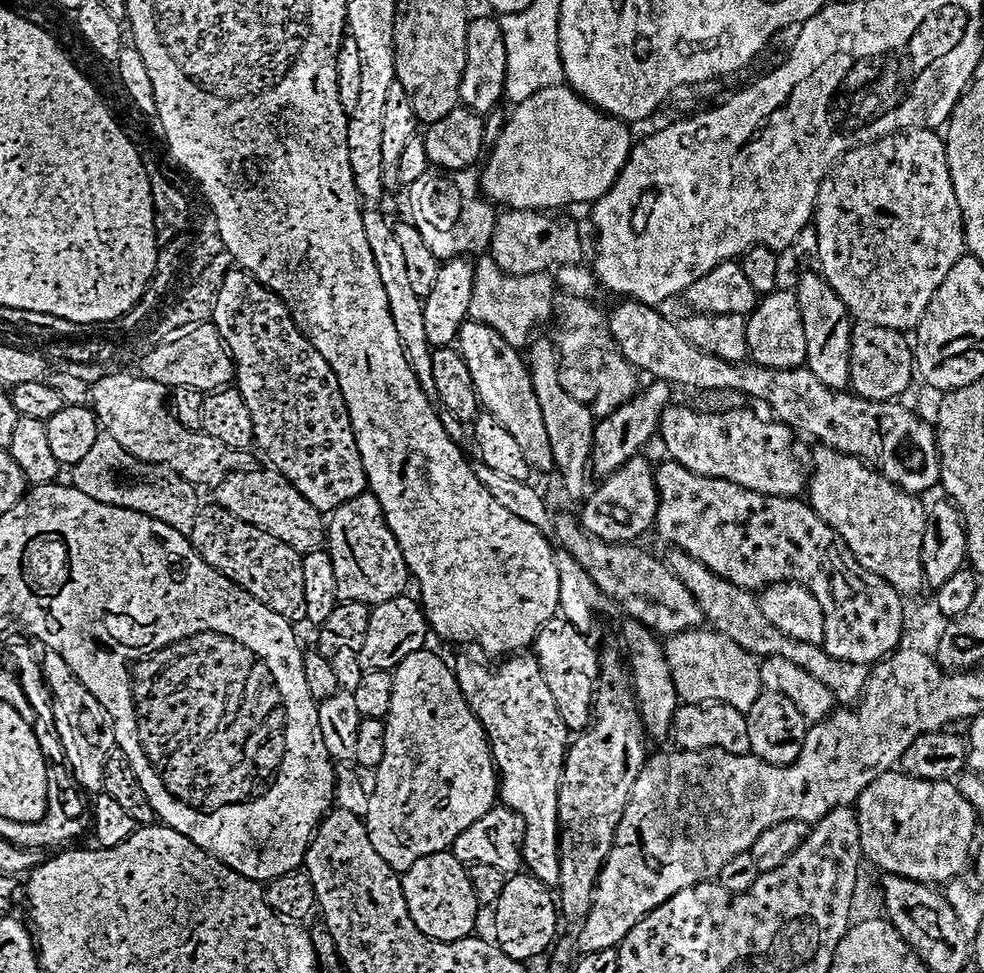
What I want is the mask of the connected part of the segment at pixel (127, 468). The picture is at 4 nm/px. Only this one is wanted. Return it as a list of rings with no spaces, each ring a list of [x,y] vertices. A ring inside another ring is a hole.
[[[105,430],[97,435],[94,444],[86,450],[86,454],[82,454],[79,462],[71,465],[70,472],[72,487],[82,490],[82,494],[90,494],[90,498],[98,502],[138,510],[150,518],[158,518],[158,522],[166,522],[166,526],[174,526],[174,530],[182,533],[187,533],[194,522],[198,507],[197,485],[180,477],[166,465],[148,463],[132,456]]]

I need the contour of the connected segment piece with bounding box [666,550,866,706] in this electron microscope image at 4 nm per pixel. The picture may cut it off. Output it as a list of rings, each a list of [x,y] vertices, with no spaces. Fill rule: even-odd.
[[[679,550],[669,553],[666,556],[668,567],[689,590],[694,602],[701,608],[703,619],[715,631],[721,632],[723,636],[730,638],[730,642],[742,646],[742,650],[757,658],[777,656],[802,666],[802,670],[807,670],[814,678],[818,678],[818,682],[823,682],[831,690],[833,701],[837,705],[852,706],[861,699],[866,679],[865,665],[831,657],[819,643],[795,640],[790,638],[790,634],[782,634],[782,630],[778,630],[778,626],[774,626],[774,622],[770,622],[770,618],[762,614],[759,599],[755,595],[751,596],[753,593],[749,589],[734,586],[734,582],[714,574],[714,570],[702,566],[702,562],[698,562],[698,558],[690,554]]]

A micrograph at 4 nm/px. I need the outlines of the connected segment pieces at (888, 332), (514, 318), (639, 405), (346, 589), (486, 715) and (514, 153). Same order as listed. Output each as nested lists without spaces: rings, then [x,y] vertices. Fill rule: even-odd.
[[[877,324],[851,325],[848,348],[848,383],[851,391],[867,400],[896,400],[914,380],[914,352],[903,331]]]
[[[484,254],[474,264],[474,290],[470,294],[468,316],[493,327],[512,347],[520,350],[529,343],[536,323],[551,317],[553,295],[554,280],[547,271],[510,274],[490,254]]]
[[[653,379],[652,385],[645,390],[644,396],[633,395],[632,399],[624,404],[616,404],[613,412],[608,412],[604,417],[595,421],[592,430],[592,458],[590,461],[591,471],[599,474],[613,472],[632,456],[637,455],[638,448],[646,443],[648,439],[655,437],[658,432],[660,415],[664,408],[668,407],[673,399],[673,385],[667,380]]]
[[[370,491],[359,492],[354,498],[342,502],[340,506],[332,509],[330,519],[326,524],[326,550],[334,562],[337,601],[353,600],[369,606],[381,604],[401,595],[407,589],[404,587],[410,584],[410,573],[402,558],[402,550],[398,546],[394,534],[388,529],[388,523],[378,498]]]
[[[512,654],[501,660],[504,661],[493,668],[488,664],[479,664],[476,660],[460,660],[454,664],[456,681],[470,710],[488,736],[492,763],[498,773],[499,803],[520,817],[520,859],[523,867],[531,875],[537,876],[543,884],[556,886],[560,869],[558,786],[560,772],[564,769],[564,756],[568,753],[570,730],[564,725],[562,714],[558,714],[556,699],[554,694],[550,694],[550,686],[546,686],[546,678],[542,678],[535,655]]]
[[[561,82],[550,86],[549,88],[543,88],[538,90],[536,94],[530,98],[523,100],[521,104],[515,105],[511,109],[512,117],[503,121],[500,129],[500,135],[495,137],[494,143],[496,144],[487,153],[486,159],[483,161],[484,169],[479,169],[478,175],[480,177],[480,190],[484,193],[487,199],[495,202],[500,206],[507,206],[508,208],[535,208],[537,210],[556,210],[552,208],[560,208],[563,204],[580,204],[583,200],[587,202],[595,202],[600,199],[601,196],[605,196],[609,188],[616,182],[616,175],[622,170],[622,166],[628,161],[628,156],[632,153],[632,146],[634,143],[634,137],[628,133],[629,125],[625,121],[620,120],[616,116],[610,116],[600,111],[599,108],[595,108],[593,104],[588,100],[582,99],[574,89],[569,88],[567,83]]]

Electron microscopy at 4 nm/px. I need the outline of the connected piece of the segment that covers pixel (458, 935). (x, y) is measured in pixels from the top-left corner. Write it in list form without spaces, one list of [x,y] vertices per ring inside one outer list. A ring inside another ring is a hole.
[[[451,851],[435,852],[426,858],[418,858],[400,876],[400,885],[414,918],[414,926],[422,930],[432,940],[461,940],[463,936],[473,935],[478,905],[466,865]]]

